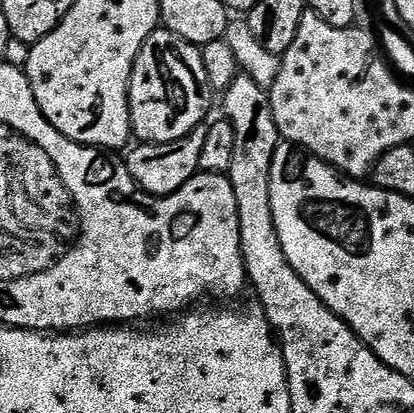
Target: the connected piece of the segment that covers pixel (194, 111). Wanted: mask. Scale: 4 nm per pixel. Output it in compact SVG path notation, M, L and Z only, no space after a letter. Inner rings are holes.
M156 29L137 57L127 96L131 106L131 130L139 143L168 143L184 139L204 122L213 98L200 48L177 33Z

